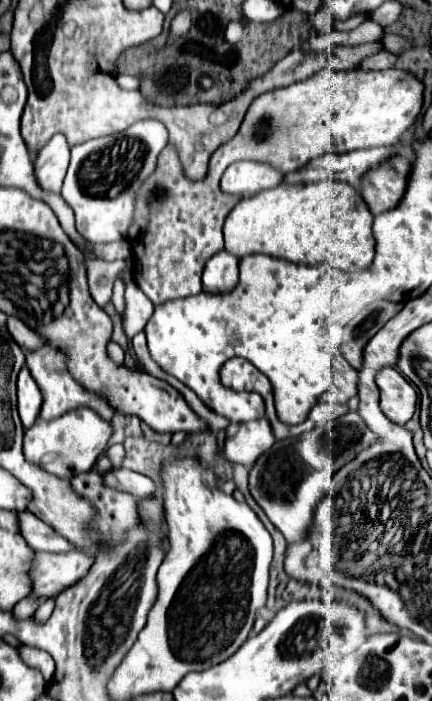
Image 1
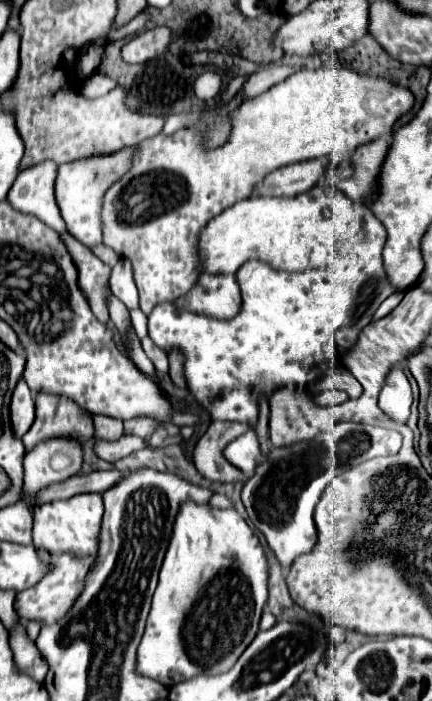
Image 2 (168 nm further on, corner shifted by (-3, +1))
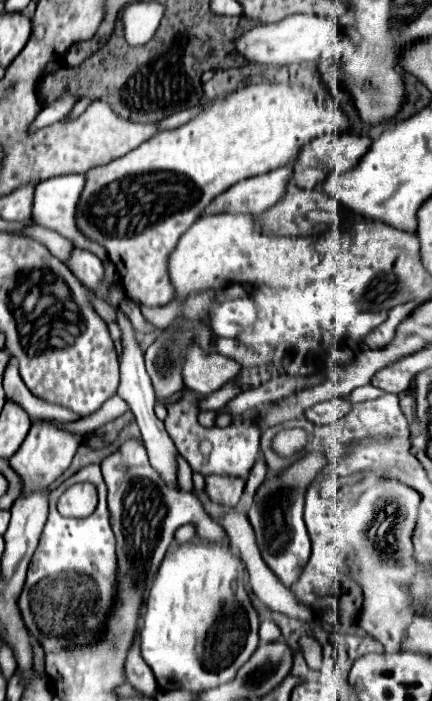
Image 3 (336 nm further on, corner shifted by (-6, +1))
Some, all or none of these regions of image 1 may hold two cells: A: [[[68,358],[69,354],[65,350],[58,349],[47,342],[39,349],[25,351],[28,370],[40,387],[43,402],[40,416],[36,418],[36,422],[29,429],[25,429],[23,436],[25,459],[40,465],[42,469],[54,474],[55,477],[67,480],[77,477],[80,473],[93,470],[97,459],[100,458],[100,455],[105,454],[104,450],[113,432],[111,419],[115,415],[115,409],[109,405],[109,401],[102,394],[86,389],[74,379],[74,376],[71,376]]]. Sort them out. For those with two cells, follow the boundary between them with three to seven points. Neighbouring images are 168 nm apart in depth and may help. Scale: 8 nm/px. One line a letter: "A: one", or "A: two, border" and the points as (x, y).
A: two, border (39, 417), (53, 418), (69, 409), (83, 405), (93, 408), (110, 421)

